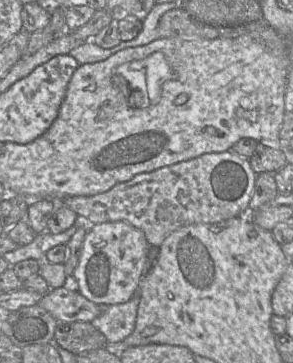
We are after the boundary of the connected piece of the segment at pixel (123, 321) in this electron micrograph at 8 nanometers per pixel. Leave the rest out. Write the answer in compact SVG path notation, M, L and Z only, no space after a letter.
M137 287L128 302L100 306L102 312L91 324L105 335L109 347L118 345L133 332L139 302L140 293Z

